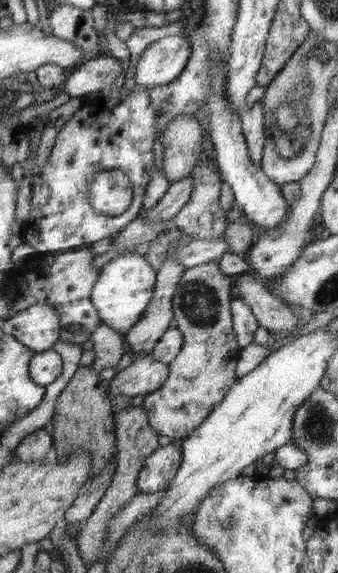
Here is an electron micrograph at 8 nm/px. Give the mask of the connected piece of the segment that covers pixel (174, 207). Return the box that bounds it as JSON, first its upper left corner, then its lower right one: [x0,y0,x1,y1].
[144,178,194,222]

